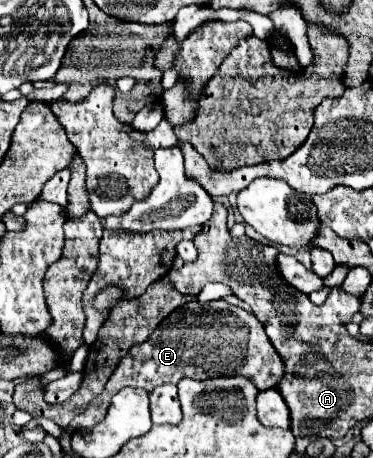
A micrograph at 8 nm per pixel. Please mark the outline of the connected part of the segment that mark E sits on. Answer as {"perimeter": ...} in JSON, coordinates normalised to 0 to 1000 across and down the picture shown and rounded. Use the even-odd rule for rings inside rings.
{"perimeter":[[[598,655],[576,659],[576,677],[555,699],[560,707],[512,716],[512,668],[501,677],[501,664],[469,677],[458,690],[448,690],[394,751],[357,755],[351,769],[330,777],[330,786],[319,790],[319,803],[308,803],[292,834],[282,838],[276,865],[255,869],[228,891],[228,900],[196,913],[190,930],[265,926],[287,904],[298,865],[335,843],[367,843],[405,856],[405,847],[416,843],[475,838],[485,825],[544,830],[544,825],[582,825],[582,821],[657,821],[694,852],[737,847],[748,821],[759,817],[759,795],[737,760],[727,760],[727,747],[716,742],[716,729],[705,725],[705,712],[694,707],[694,699],[684,699],[673,681],[603,664]]]}

